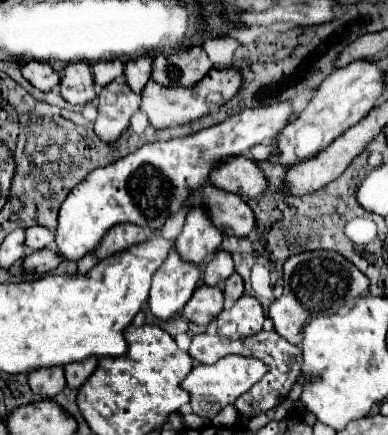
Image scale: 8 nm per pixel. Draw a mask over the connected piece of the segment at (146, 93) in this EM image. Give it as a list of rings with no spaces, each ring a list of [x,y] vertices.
[[[225,68],[225,70],[211,70],[201,82],[197,82],[193,88],[185,88],[185,86],[161,86],[155,80],[149,80],[141,92],[143,100],[141,100],[141,110],[149,116],[149,122],[155,128],[171,128],[171,126],[179,126],[179,124],[187,124],[193,122],[201,116],[205,116],[211,108],[211,104],[215,102],[215,106],[221,106],[225,102],[229,102],[241,88],[241,72],[235,68]]]

